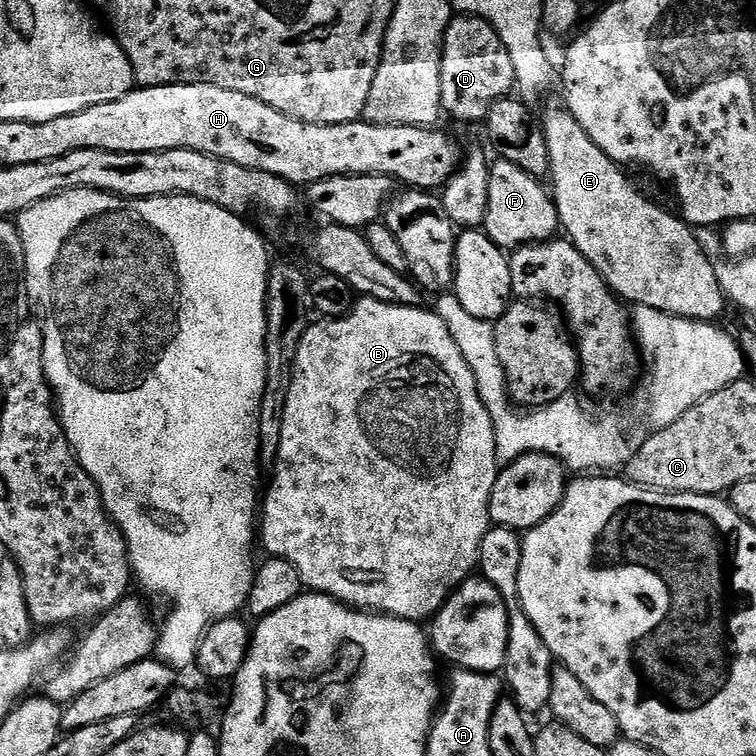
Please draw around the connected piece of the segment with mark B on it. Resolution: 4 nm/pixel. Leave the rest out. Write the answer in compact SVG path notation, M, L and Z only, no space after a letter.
M367 298L357 299L352 305L352 311L346 316L339 318L326 318L317 322L309 323L308 328L304 331L302 342L298 346L298 358L294 362L294 378L290 382L290 394L286 398L286 414L282 418L282 438L280 439L280 449L276 455L276 466L272 480L272 485L267 485L266 491L262 496L262 515L258 520L258 540L264 543L264 548L268 551L269 557L285 560L298 570L300 583L305 589L311 590L316 594L331 596L333 600L338 600L342 604L347 604L353 608L384 613L389 616L397 616L403 620L415 620L417 622L428 622L439 612L444 601L477 571L480 562L480 547L482 538L488 533L490 521L488 511L490 510L490 494L494 490L496 473L500 471L502 465L496 459L496 435L494 434L494 422L478 394L478 386L466 358L462 358L462 350L458 342L450 334L446 322L434 310L428 312L424 306L409 306L407 304L387 304L381 300L369 300Z

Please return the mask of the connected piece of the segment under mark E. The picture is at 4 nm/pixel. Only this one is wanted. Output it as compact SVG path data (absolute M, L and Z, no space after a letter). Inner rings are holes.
M557 106L557 108L546 109L544 112L544 120L542 119L542 129L545 138L544 148L546 152L548 152L548 164L552 167L550 192L556 201L556 213L560 215L560 223L563 231L566 233L567 239L571 240L572 245L576 247L602 275L604 275L604 281L608 283L608 287L616 293L621 301L627 302L632 306L650 306L654 310L666 313L667 316L685 316L688 320L711 321L713 319L712 300L721 299L722 293L718 279L717 265L715 263L712 265L711 262L708 261L708 256L704 253L704 248L700 245L699 238L696 237L699 235L697 235L689 225L685 224L679 215L673 214L673 216L671 216L666 209L659 208L652 200L647 200L647 198L624 177L625 169L621 167L621 165L613 162L613 160L588 137L582 130L582 126L578 126L578 122L569 114L567 108Z

